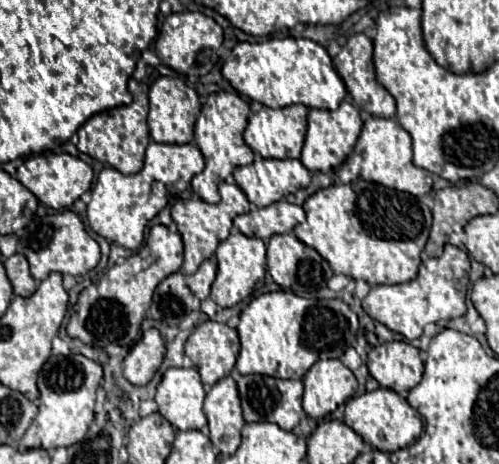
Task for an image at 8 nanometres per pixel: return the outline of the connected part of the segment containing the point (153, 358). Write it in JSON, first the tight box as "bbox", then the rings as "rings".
{"bbox":[123,329,165,385],"rings":[[[157,329],[143,333],[141,341],[129,351],[123,363],[123,375],[133,385],[147,385],[165,359],[165,339]]]}

